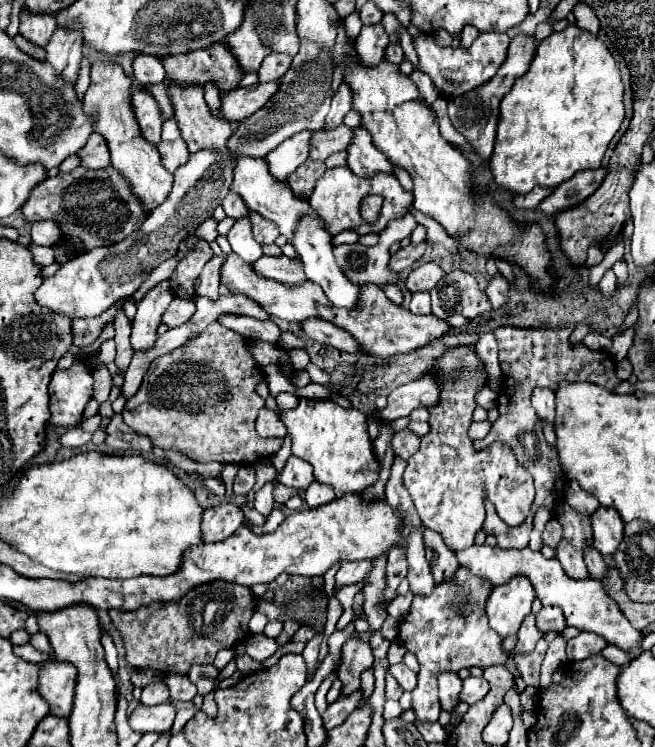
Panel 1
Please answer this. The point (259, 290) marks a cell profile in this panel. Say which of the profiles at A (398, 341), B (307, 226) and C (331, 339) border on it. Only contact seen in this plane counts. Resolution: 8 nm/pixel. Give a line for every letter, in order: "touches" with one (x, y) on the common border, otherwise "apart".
A: touches (320, 304)
B: touches (321, 288)
C: touches (308, 318)

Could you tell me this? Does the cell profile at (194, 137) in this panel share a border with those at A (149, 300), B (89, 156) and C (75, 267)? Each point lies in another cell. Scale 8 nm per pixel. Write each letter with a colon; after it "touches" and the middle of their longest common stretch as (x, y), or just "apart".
A: apart
B: apart
C: touches (209, 148)

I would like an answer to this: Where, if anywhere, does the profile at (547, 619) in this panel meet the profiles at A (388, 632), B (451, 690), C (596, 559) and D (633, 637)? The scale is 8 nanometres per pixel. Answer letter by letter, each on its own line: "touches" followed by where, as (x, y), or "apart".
A: apart
B: apart
C: apart
D: touches (560, 609)

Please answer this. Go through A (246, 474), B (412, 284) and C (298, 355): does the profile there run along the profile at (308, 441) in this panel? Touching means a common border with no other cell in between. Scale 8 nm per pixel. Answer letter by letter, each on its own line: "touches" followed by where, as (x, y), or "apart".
A: apart
B: apart
C: apart

